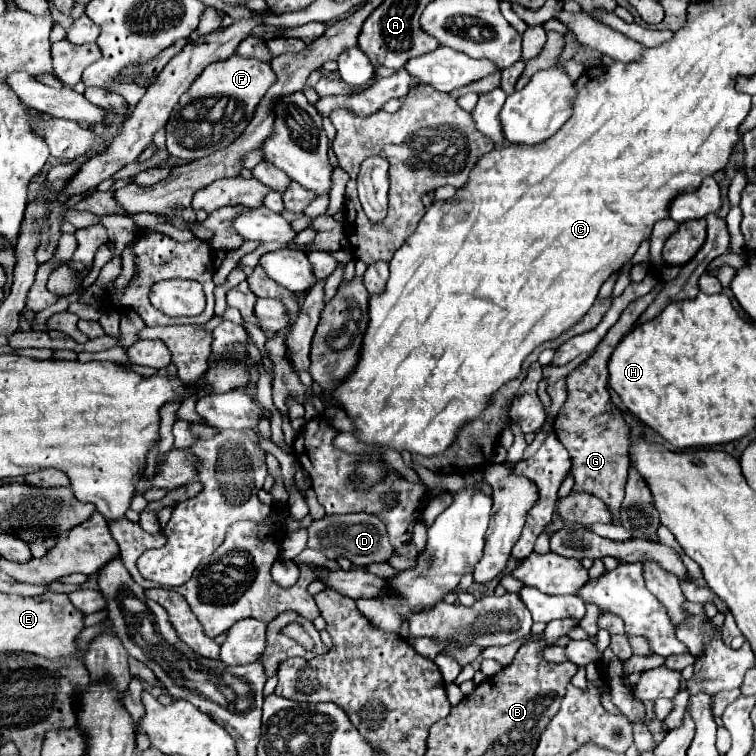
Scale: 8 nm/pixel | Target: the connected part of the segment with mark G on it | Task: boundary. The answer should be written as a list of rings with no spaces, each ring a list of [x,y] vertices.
[[[658,283],[648,295],[634,299],[622,311],[620,319],[610,327],[606,337],[600,341],[598,349],[594,349],[594,353],[566,377],[568,399],[554,421],[554,433],[568,449],[572,459],[572,475],[576,481],[574,491],[592,493],[594,497],[604,501],[608,511],[614,515],[614,519],[620,519],[620,505],[624,499],[624,485],[628,479],[630,425],[626,423],[622,411],[610,399],[606,361],[610,359],[610,353],[614,351],[614,345],[618,345],[620,337],[624,337],[634,327],[634,321],[638,321],[638,317],[654,301],[654,297],[660,291],[660,285],[662,283]]]

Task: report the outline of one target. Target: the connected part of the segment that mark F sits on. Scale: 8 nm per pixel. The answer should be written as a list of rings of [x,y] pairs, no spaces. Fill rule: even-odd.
[[[238,55],[228,57],[226,61],[218,61],[202,71],[202,75],[188,87],[188,91],[180,97],[178,107],[174,109],[170,121],[166,123],[166,147],[172,157],[194,161],[216,153],[218,149],[226,149],[232,141],[236,141],[246,129],[250,117],[254,115],[256,105],[266,95],[270,85],[276,81],[270,63],[258,59],[244,59]],[[228,99],[228,107],[216,107],[216,101]],[[214,107],[218,111],[216,121],[208,121],[206,113]]]

